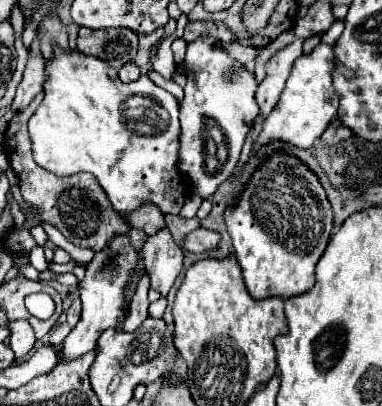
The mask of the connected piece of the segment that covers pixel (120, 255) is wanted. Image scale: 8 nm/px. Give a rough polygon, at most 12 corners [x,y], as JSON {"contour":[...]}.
{"contour":[[128,235],[114,237],[80,283],[82,317],[62,363],[96,347],[124,313],[122,289],[142,269]]}

